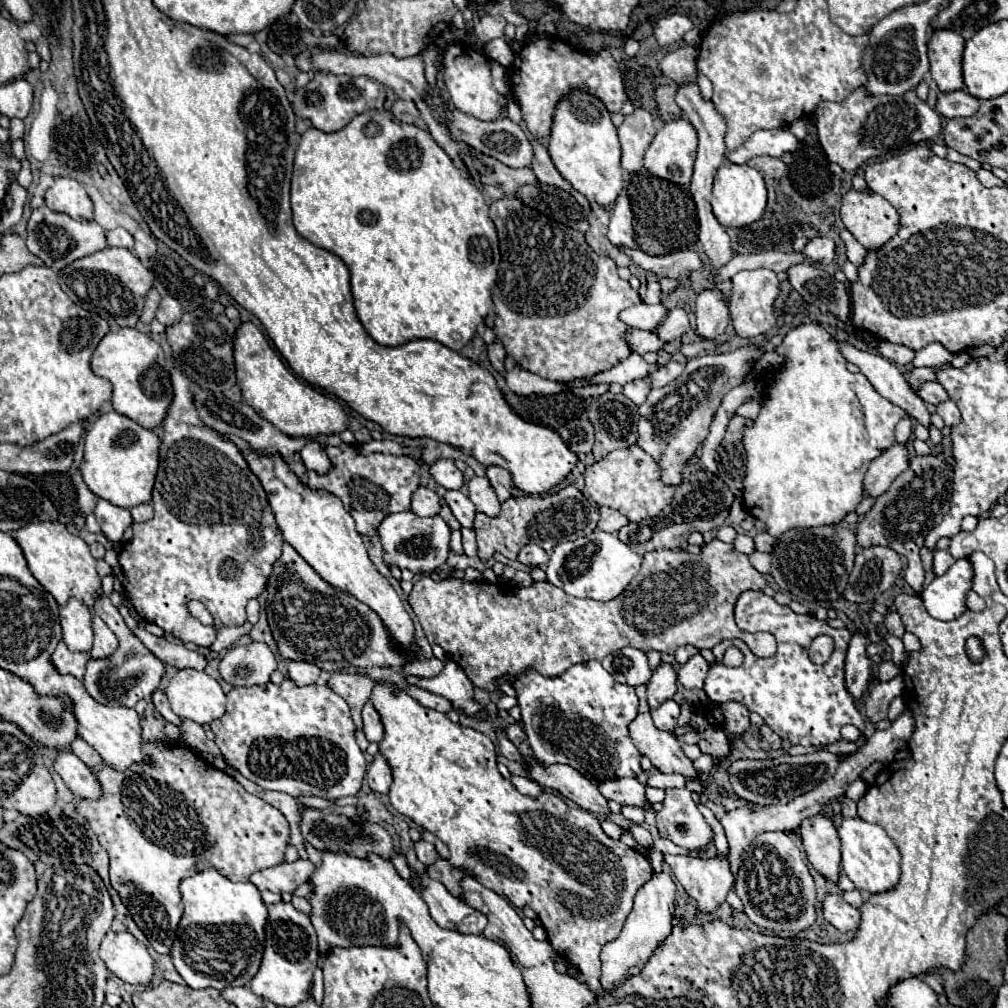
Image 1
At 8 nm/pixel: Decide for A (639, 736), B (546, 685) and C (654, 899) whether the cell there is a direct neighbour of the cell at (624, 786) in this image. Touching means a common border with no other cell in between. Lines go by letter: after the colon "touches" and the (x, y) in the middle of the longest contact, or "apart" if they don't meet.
A: apart
B: touches (613, 778)
C: apart

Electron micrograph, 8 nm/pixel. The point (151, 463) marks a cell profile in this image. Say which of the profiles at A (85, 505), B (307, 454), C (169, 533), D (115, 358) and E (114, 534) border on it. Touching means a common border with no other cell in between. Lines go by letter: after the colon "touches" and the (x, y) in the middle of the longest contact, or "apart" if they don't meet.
A: touches (88, 486)
B: apart
C: touches (158, 459)
D: touches (131, 419)
E: touches (114, 504)

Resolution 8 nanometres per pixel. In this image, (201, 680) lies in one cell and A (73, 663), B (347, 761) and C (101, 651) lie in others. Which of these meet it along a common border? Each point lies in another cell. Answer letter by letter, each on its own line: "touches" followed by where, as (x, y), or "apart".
A: apart
B: touches (223, 712)
C: apart

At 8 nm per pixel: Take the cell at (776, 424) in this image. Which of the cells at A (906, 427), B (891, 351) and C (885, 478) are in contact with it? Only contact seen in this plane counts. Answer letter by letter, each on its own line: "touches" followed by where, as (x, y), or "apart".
A: touches (895, 428)
B: apart
C: touches (868, 467)

